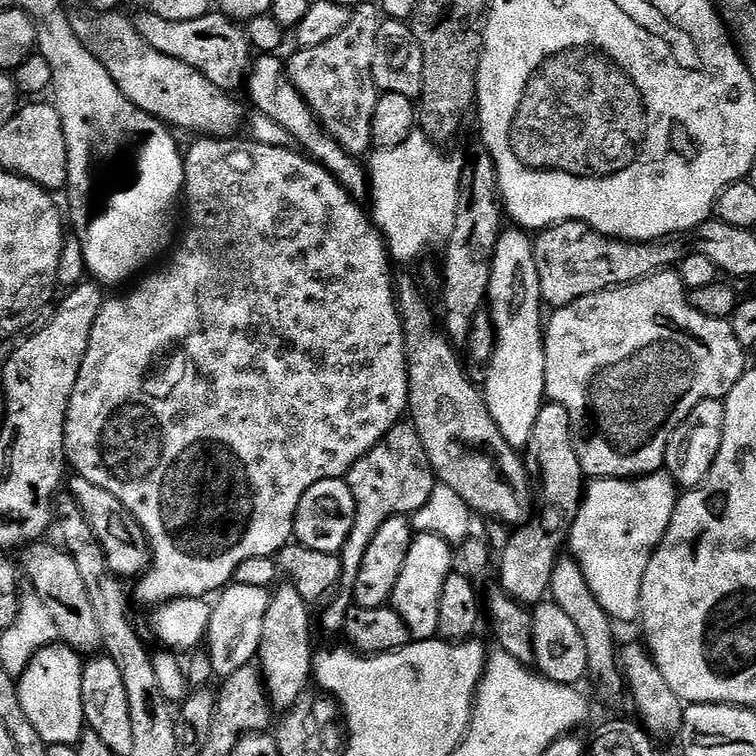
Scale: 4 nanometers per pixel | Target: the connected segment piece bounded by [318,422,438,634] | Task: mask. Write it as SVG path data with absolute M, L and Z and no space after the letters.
M401 422L386 433L354 466L349 470L346 483L354 498L356 513L354 526L350 526L350 534L338 555L342 562L342 578L335 592L323 605L324 613L318 616L318 624L328 632L343 633L346 614L354 606L354 597L358 592L362 562L366 558L366 550L370 542L374 542L374 534L386 522L395 516L411 517L413 513L426 506L438 479L433 472L430 459L423 450L422 441L415 432L411 422Z

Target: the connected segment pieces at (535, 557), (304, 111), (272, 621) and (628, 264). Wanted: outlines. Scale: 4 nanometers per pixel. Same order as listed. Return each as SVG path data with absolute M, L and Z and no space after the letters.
M545 402L538 410L538 418L534 418L534 430L530 430L526 463L528 475L538 489L538 515L509 535L509 544L498 556L498 584L507 596L519 604L535 606L550 593L554 566L567 545L574 518L578 518L578 510L584 500L586 477L574 450L570 414L566 414L566 406Z
M260 54L250 65L250 75L246 80L248 96L252 99L252 108L266 114L266 118L274 118L278 126L283 126L296 139L297 145L316 163L321 164L326 171L352 195L353 200L364 202L370 196L370 176L359 159L348 155L340 149L340 145L320 127L315 116L308 110L304 99L292 87L288 79L288 69L283 59L276 54Z
M281 583L269 595L266 622L262 622L258 667L264 677L268 702L280 714L293 708L298 698L309 691L310 681L314 676L314 647L312 648L314 616L308 612L311 612L309 604L302 598L302 594L298 594L298 590L294 590L292 584Z
M567 220L553 224L535 237L532 253L538 266L540 298L549 309L564 308L578 298L598 294L620 284L633 284L679 265L686 255L676 238L633 242L617 240L615 236L603 236L581 220Z

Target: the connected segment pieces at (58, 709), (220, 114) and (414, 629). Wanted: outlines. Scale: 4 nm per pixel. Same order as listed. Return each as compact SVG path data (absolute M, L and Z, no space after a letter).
M63 642L49 644L47 648L38 650L34 658L26 666L26 670L18 677L16 689L22 702L22 710L26 710L26 718L30 718L34 730L42 734L44 743L79 744L80 735L85 732L84 711L82 710L82 670L85 661L81 653L75 652Z
M83 11L71 13L78 42L82 42L82 46L86 46L102 66L106 66L106 74L114 78L114 86L118 86L118 90L122 90L124 97L138 110L173 129L200 132L196 134L204 138L232 138L239 133L236 132L239 128L241 131L245 127L246 112L232 101L233 93L214 86L214 82L194 70L194 66L186 66L186 62L166 58L166 54L154 50L154 46L148 45L142 34L138 34L129 17L127 20L120 16L119 11Z
M434 533L413 535L412 545L406 554L402 574L392 591L390 606L406 622L413 641L431 640L438 633L438 602L442 600L442 586L454 570L454 548Z

